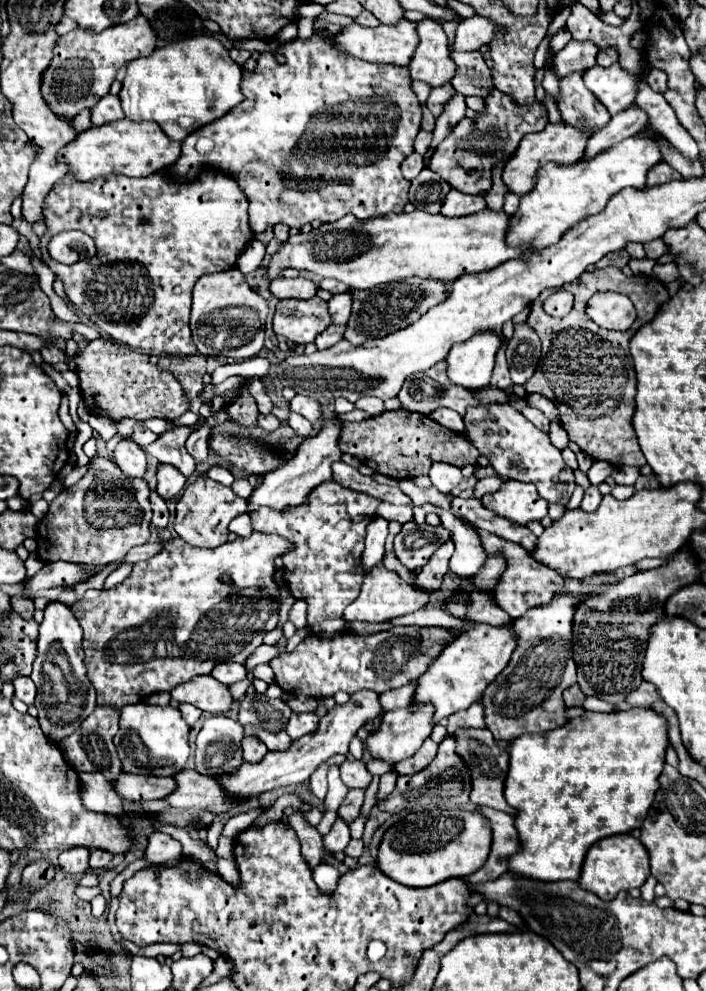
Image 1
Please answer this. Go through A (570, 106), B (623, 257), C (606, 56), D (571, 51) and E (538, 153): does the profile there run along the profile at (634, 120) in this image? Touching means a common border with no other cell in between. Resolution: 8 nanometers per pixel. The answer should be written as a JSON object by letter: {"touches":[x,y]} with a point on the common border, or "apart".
{"A":{"touches":[604,125]},"B":"apart","C":"apart","D":"apart","E":{"touches":[586,145]}}

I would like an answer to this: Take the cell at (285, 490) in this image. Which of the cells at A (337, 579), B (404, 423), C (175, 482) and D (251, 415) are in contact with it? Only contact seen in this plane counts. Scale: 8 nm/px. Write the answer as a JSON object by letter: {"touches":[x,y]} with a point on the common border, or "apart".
{"A":{"touches":[291,507]},"B":{"touches":[338,439]},"C":"apart","D":"apart"}

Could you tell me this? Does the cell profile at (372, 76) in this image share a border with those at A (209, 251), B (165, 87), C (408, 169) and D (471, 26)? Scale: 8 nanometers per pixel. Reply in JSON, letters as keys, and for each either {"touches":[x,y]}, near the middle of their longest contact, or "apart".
{"A":{"touches":[223,171]},"B":{"touches":[226,113]},"C":{"touches":[401,170]},"D":"apart"}

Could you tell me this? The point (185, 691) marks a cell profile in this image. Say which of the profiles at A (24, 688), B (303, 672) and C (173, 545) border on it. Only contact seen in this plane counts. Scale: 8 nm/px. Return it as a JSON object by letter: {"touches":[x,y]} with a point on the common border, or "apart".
{"A":"apart","B":"apart","C":{"touches":[189,680]}}

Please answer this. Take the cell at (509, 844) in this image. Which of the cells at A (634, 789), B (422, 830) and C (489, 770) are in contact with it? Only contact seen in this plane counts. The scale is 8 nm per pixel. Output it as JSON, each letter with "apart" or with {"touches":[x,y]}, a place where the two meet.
{"A":{"touches":[520,842]},"B":{"touches":[491,840]},"C":{"touches":[496,810]}}

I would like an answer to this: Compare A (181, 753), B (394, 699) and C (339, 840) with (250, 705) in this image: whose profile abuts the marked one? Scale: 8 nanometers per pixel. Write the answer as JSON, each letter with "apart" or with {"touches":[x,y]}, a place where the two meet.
{"A":"apart","B":"apart","C":"apart"}

